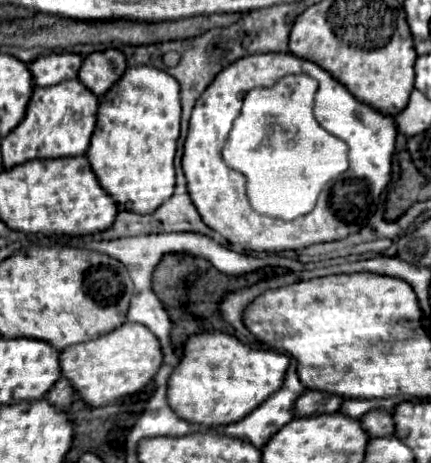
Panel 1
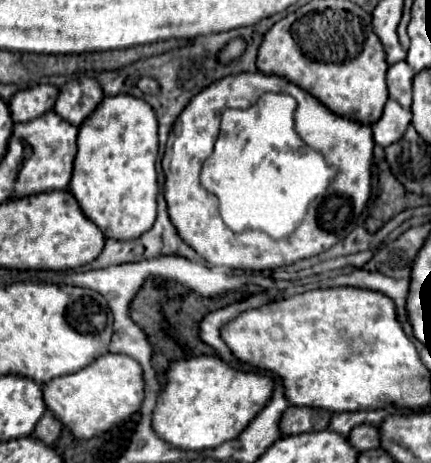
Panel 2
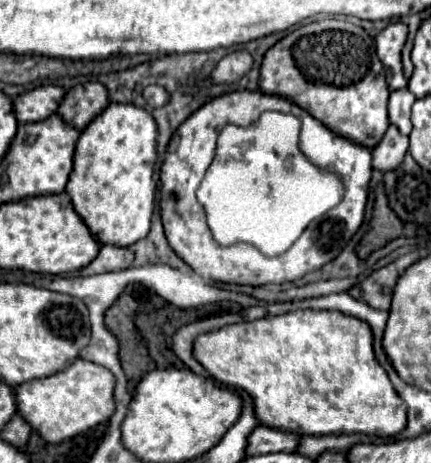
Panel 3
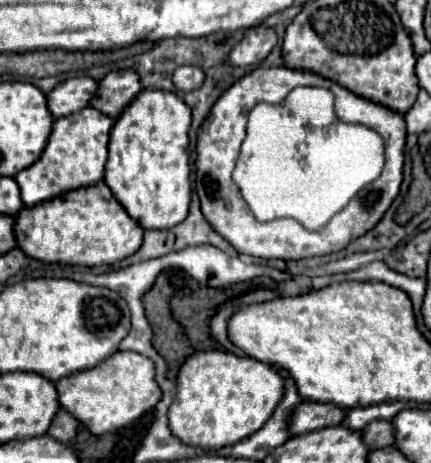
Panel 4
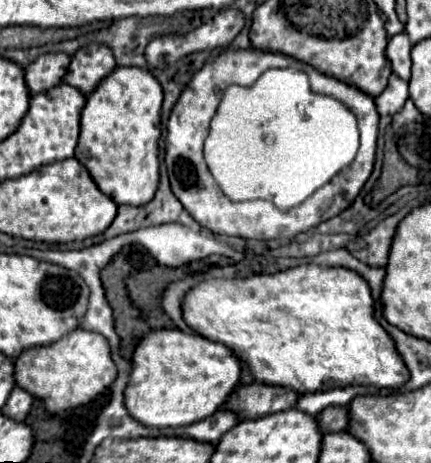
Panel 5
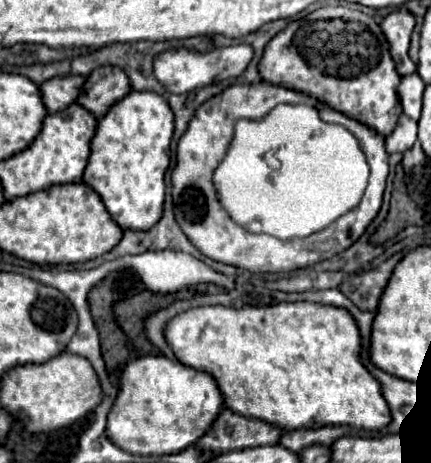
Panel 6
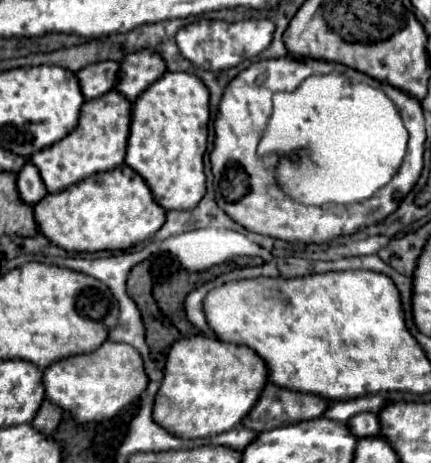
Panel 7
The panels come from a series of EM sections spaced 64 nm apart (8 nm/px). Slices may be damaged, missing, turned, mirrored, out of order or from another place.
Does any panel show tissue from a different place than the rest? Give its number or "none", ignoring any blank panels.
none

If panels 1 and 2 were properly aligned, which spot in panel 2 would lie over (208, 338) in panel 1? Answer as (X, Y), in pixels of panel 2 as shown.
(197, 362)

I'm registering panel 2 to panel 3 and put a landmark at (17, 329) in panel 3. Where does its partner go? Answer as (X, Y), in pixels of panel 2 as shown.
(36, 329)

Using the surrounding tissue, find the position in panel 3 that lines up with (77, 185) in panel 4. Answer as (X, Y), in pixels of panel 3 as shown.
(43, 193)

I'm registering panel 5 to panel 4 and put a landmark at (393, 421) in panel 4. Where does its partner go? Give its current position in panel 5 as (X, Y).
(354, 404)

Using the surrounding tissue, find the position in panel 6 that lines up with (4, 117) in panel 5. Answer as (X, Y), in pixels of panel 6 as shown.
(11, 133)

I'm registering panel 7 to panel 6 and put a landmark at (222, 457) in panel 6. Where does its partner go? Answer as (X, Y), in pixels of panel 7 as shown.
(279, 431)

